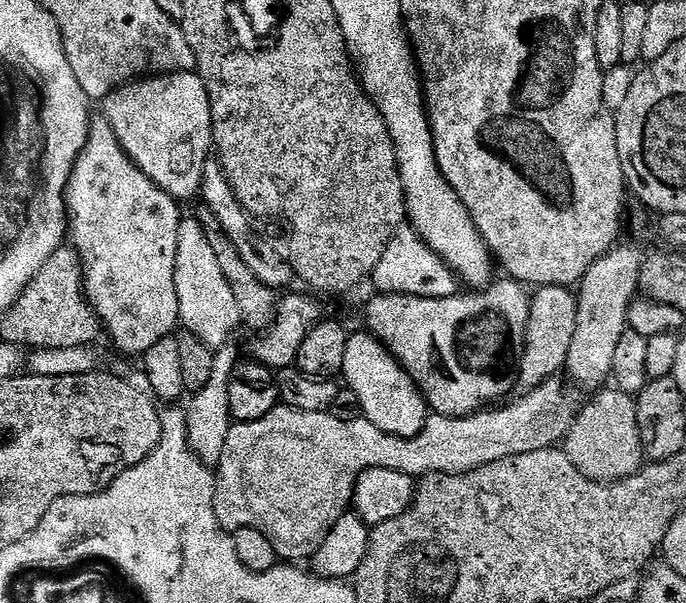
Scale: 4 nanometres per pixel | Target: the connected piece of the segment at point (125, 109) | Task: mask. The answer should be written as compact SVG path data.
M172 72L129 81L116 88L102 101L103 119L111 124L121 146L131 160L160 189L166 190L178 202L193 200L199 195L205 166L212 150L212 104L199 73Z

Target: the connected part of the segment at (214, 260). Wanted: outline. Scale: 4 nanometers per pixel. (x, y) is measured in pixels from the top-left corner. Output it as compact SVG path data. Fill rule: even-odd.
M194 218L180 221L178 230L178 254L176 255L176 289L180 307L180 324L202 343L209 346L224 346L229 343L232 331L241 327L238 298L218 266L218 257L214 255L214 246L204 233L204 227Z

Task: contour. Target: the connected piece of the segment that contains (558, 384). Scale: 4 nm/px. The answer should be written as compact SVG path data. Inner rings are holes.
M560 378L544 380L528 390L525 396L518 397L509 408L500 407L504 406L474 412L470 416L429 415L424 429L414 437L398 437L384 433L365 418L339 420L338 417L332 416L331 411L307 412L283 406L270 410L266 418L258 418L245 424L233 423L226 438L226 450L222 450L222 458L215 473L218 522L229 530L262 530L262 534L270 538L281 561L308 562L318 550L318 546L326 542L326 534L334 530L334 522L338 522L338 518L342 518L344 513L352 508L356 479L366 470L398 470L413 478L423 478L434 472L469 472L478 466L514 454L555 448L572 428L574 407L572 408L572 400L568 397Z

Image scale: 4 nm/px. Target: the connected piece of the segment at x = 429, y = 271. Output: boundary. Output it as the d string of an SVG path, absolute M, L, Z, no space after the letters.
M399 228L378 258L378 266L370 277L376 283L375 291L380 294L402 294L414 298L450 298L457 295L458 277L448 263L417 234L415 228Z

